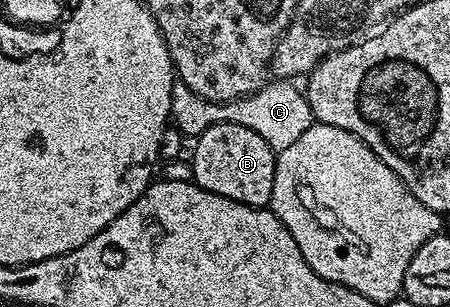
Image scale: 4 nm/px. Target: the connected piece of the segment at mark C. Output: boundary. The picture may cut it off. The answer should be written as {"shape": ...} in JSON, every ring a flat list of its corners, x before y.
{"shape":[[177,80,172,86,172,118,175,129,185,136,199,136,214,124,242,124,250,132,258,132,266,144,274,151,285,150,314,124,312,109,307,93,288,80,272,80,258,92,236,98,233,102,211,102,186,88,186,84]]}

